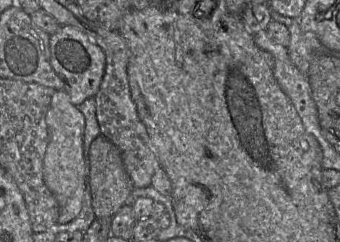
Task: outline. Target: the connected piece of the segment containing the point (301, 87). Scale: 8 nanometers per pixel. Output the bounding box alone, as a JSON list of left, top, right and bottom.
[254,30,324,138]

